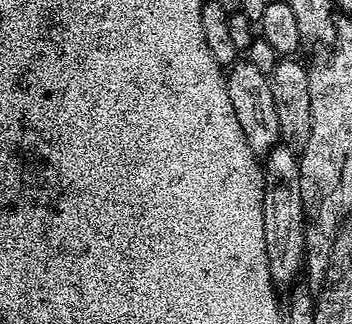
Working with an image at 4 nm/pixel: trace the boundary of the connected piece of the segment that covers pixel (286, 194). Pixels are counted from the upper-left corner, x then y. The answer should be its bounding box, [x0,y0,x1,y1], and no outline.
[263,145,307,289]

